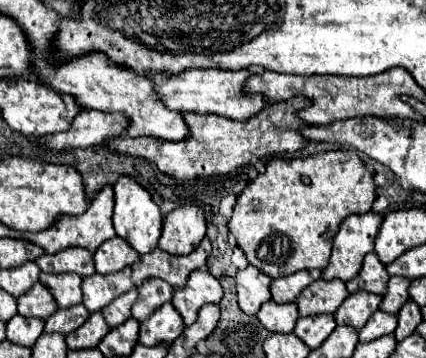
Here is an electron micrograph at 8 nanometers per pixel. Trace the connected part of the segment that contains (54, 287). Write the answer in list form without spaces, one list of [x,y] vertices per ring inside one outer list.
[[[42,273],[40,283],[52,293],[60,309],[68,309],[72,305],[82,303],[82,277],[76,277],[74,273],[64,273],[60,277],[48,277],[48,273]]]

